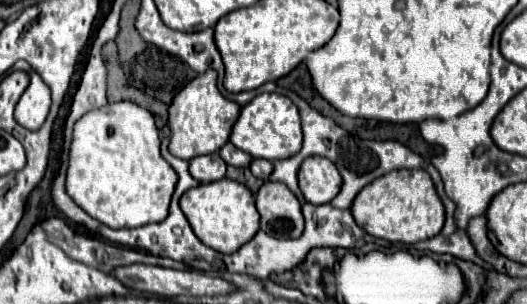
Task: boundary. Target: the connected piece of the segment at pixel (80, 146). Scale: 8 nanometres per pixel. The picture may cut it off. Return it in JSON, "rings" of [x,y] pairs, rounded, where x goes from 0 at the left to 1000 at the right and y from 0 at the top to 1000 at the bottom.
{"rings":[[[239,329],[201,342],[186,362],[171,362],[140,408],[129,500],[125,632],[156,691],[163,691],[163,704],[186,730],[209,750],[262,750],[285,730],[307,730],[319,704],[334,599],[338,579],[330,572],[326,546],[304,513],[304,447],[292,408],[292,382],[262,342]]]}

